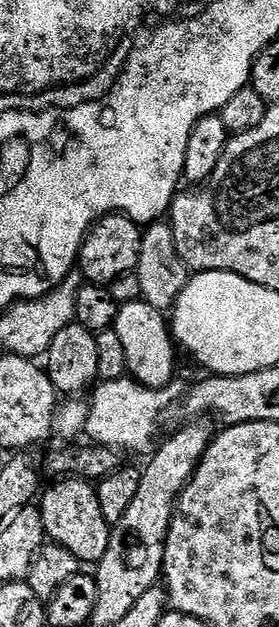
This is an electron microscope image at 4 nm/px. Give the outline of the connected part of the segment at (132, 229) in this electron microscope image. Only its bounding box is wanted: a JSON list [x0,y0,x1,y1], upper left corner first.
[74,214,144,332]

